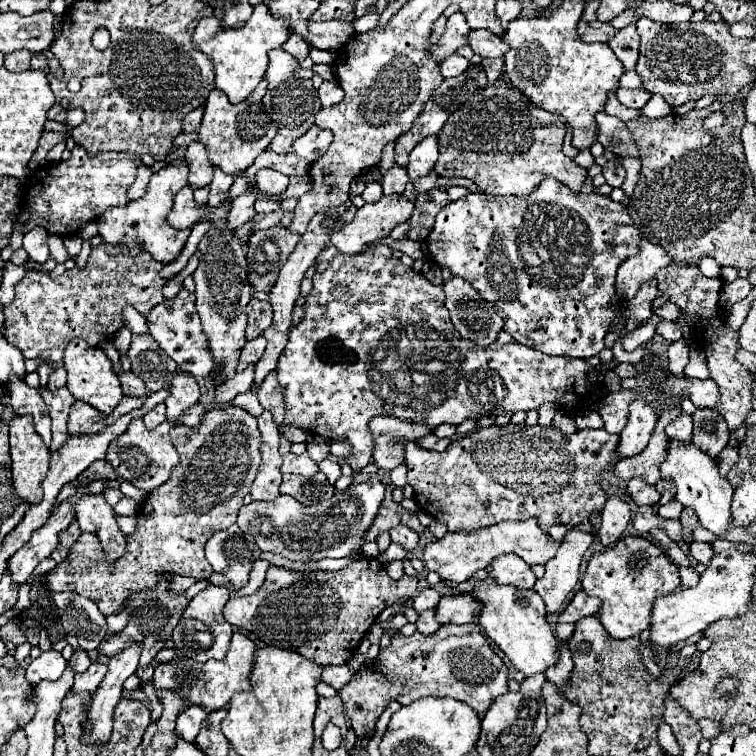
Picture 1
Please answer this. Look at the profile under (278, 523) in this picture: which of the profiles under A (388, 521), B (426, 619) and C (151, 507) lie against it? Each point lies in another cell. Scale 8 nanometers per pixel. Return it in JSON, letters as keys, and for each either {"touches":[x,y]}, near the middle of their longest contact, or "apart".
{"A":{"touches":[377,511]},"B":"apart","C":{"touches":[237,513]}}

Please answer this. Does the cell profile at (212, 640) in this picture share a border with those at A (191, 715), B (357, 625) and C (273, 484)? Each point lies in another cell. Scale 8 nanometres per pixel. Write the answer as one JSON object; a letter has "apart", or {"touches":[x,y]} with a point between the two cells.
{"A":"apart","B":{"touches":[223,614]},"C":"apart"}

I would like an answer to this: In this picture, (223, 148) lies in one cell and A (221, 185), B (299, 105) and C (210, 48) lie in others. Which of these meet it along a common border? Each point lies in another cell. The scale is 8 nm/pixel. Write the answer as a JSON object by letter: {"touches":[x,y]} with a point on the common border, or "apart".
{"A":{"touches":[224,171]},"B":{"touches":[272,120]},"C":{"touches":[227,97]}}

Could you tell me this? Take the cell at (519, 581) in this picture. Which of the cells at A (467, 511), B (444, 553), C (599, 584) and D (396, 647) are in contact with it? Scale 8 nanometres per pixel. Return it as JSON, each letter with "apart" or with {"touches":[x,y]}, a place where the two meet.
{"A":"apart","B":{"touches":[513,553]},"C":"apart","D":"apart"}

